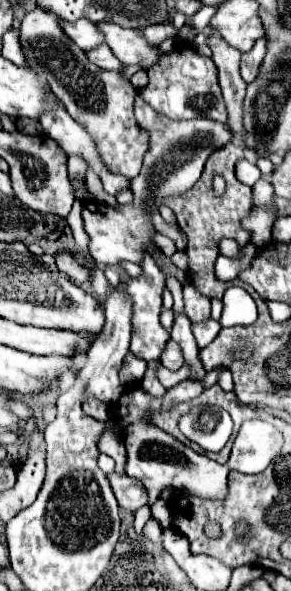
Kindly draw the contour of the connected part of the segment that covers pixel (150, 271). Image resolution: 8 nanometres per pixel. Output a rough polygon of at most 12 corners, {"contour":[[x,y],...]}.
{"contour":[[148,253],[130,279],[132,353],[160,361],[170,333],[160,325],[166,277]]}

